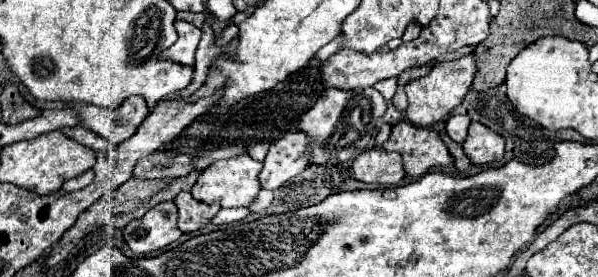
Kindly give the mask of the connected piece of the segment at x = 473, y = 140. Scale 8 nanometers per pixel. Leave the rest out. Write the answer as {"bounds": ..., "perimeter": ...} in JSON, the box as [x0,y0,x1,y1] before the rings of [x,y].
{"bounds":[463,122,505,166],"perimeter":[[[473,122],[469,126],[467,140],[463,142],[463,150],[473,164],[485,166],[485,164],[491,164],[491,162],[497,162],[503,158],[505,140],[491,128],[487,128],[479,122]]]}

